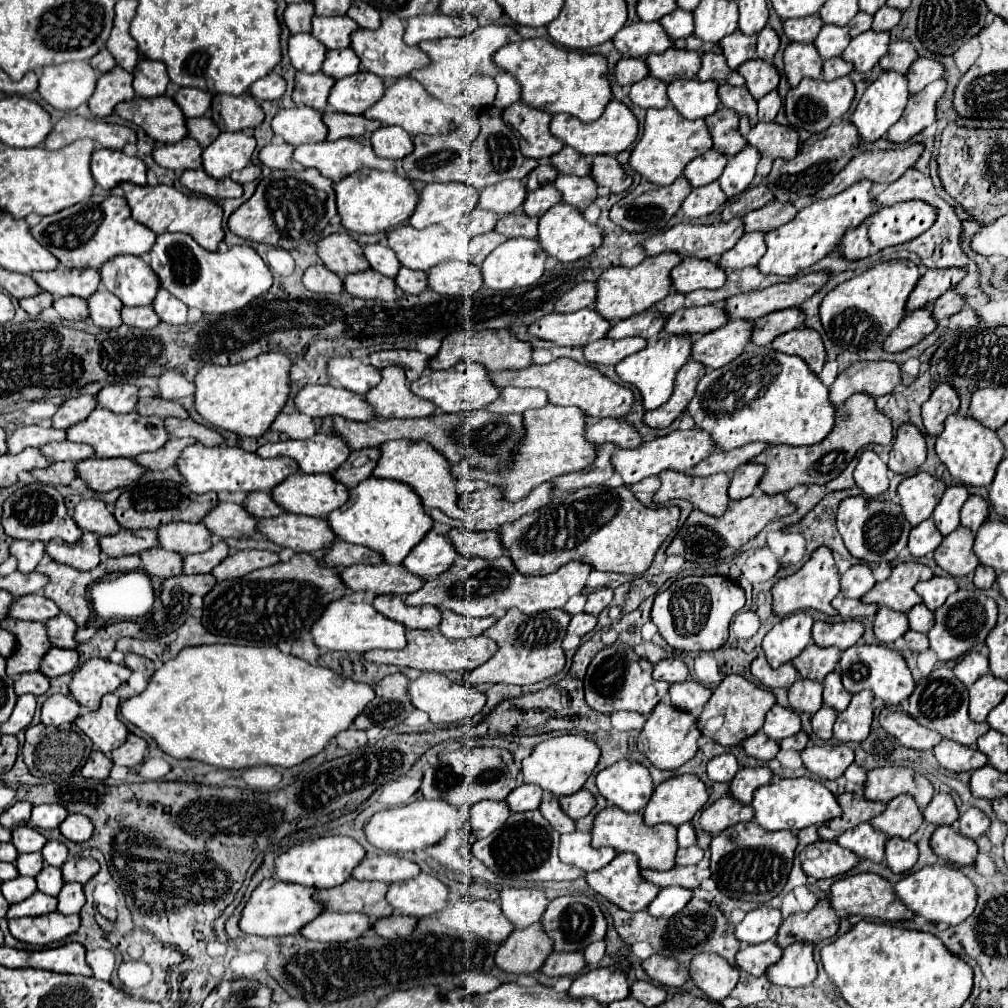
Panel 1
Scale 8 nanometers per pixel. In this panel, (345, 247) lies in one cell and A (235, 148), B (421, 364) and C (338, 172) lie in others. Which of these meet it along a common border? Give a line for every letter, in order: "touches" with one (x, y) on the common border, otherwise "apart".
A: apart
B: apart
C: apart

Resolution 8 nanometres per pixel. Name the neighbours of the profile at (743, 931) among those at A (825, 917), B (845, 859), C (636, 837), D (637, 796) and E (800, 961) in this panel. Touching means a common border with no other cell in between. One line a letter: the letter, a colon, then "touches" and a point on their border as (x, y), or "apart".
A: touches (778, 929)
B: apart
C: apart
D: apart
E: apart

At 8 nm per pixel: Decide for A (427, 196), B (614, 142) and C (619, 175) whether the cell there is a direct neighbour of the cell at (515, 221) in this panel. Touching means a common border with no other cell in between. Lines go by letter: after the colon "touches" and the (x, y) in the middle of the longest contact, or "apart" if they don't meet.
A: apart
B: apart
C: apart

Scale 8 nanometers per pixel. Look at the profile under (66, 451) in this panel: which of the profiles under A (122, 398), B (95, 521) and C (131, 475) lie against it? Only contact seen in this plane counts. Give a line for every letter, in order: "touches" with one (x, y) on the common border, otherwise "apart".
A: apart
B: apart
C: touches (85, 459)

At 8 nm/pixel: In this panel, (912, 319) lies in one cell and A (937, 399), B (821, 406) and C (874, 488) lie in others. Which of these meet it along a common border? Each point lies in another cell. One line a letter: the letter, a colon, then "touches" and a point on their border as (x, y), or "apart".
A: apart
B: apart
C: apart

